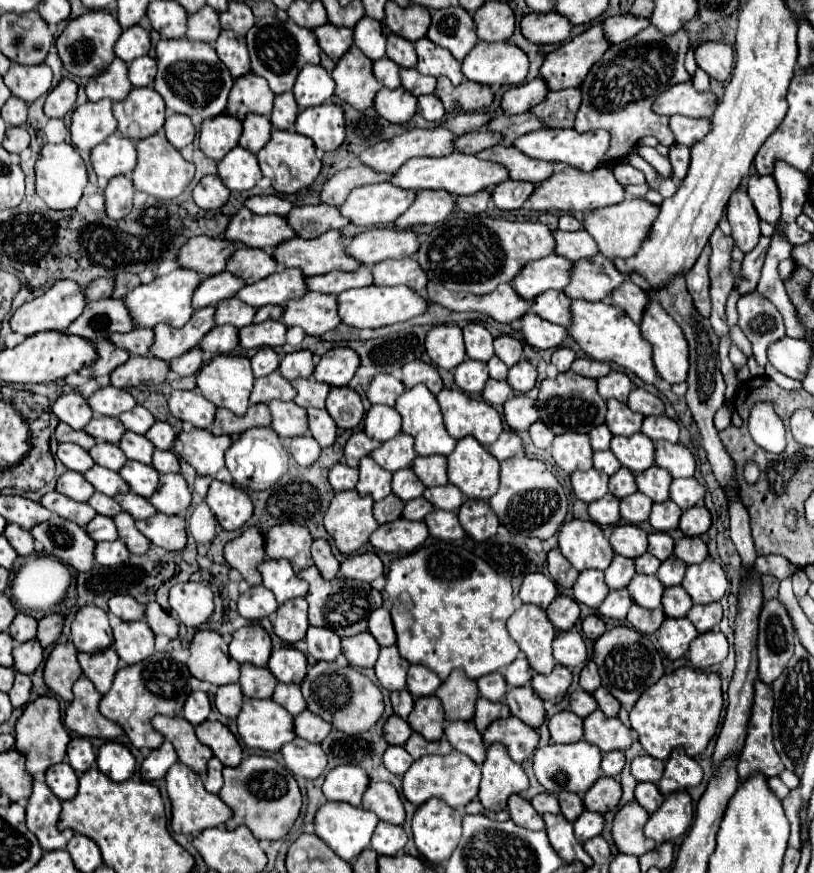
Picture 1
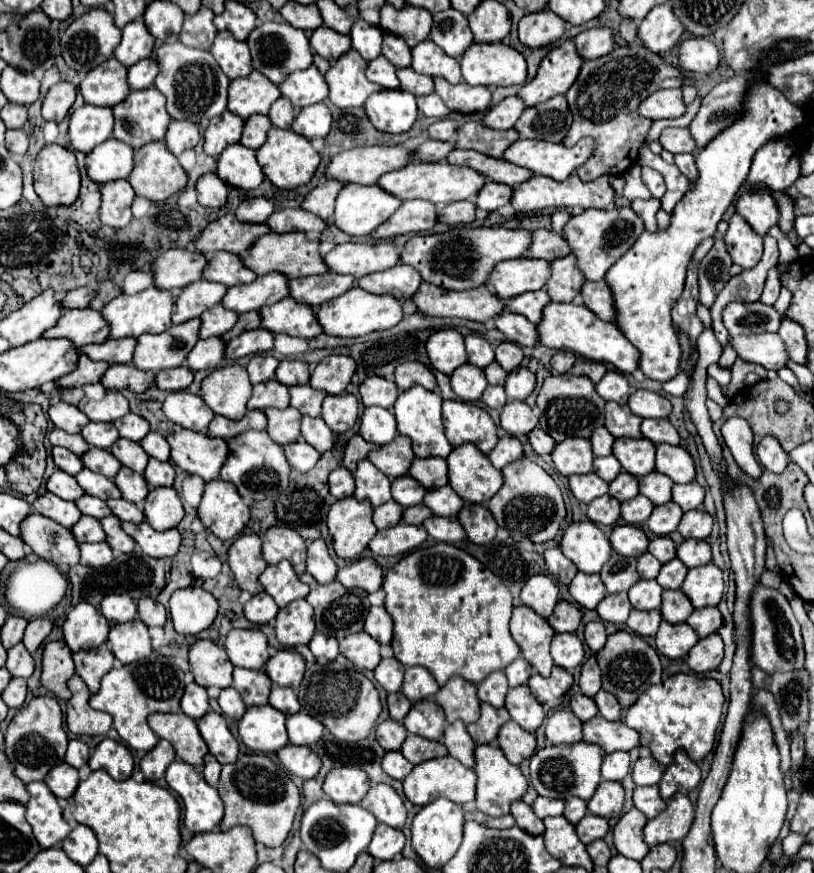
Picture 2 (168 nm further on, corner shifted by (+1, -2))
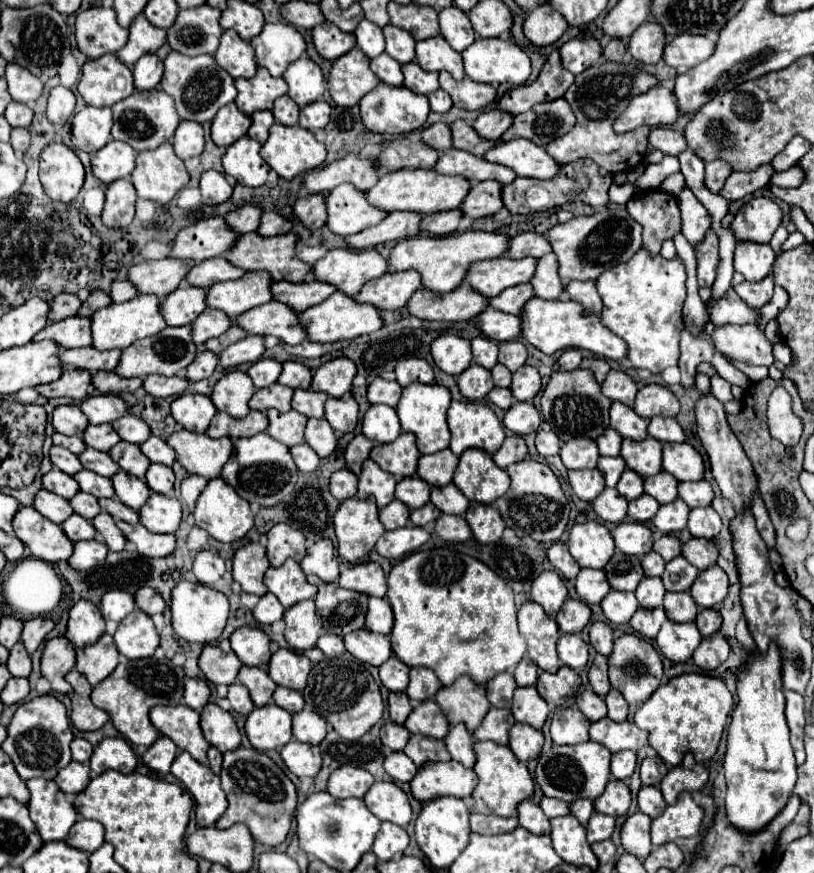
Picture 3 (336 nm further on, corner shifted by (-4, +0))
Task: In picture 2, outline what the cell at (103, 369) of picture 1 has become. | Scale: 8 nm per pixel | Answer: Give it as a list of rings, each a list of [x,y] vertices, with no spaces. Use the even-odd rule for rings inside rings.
[[[80,355],[78,359],[78,367],[68,373],[66,377],[60,377],[60,381],[56,381],[56,385],[60,389],[70,389],[70,387],[82,387],[86,383],[98,383],[102,373],[108,369],[108,363],[102,361],[92,361],[86,355]]]

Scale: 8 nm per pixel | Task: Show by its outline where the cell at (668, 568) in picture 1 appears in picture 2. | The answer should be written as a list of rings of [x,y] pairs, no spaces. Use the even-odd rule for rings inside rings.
[[[672,559],[662,565],[656,581],[662,589],[680,589],[686,579],[686,573],[688,573],[688,567],[680,559]]]

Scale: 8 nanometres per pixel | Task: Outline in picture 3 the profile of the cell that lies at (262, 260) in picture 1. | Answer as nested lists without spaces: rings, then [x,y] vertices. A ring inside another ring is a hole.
[[[213,257],[213,259],[201,261],[199,265],[193,267],[187,275],[187,283],[207,289],[215,283],[221,283],[221,281],[227,281],[227,279],[239,279],[243,275],[245,275],[245,269],[235,267],[225,257]]]

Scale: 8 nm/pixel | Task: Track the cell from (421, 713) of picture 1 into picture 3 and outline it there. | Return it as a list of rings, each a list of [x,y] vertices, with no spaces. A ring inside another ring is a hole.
[[[427,699],[427,701],[421,701],[411,711],[411,715],[405,721],[405,727],[411,733],[421,733],[421,735],[427,735],[427,737],[433,737],[433,739],[443,739],[449,731],[449,721],[443,715],[437,701]]]

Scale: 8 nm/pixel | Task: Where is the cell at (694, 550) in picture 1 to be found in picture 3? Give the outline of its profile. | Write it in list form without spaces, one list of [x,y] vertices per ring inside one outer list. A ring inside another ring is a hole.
[[[689,539],[685,545],[683,545],[683,551],[681,555],[691,561],[699,571],[711,567],[715,561],[717,561],[717,547],[711,539]]]

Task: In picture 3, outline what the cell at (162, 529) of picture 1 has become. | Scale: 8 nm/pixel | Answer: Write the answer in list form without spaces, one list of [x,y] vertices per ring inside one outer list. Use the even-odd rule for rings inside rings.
[[[117,521],[117,527],[135,545],[135,549],[141,555],[147,555],[147,557],[167,557],[167,555],[171,555],[175,551],[175,545],[177,545],[175,535],[151,533],[141,523],[131,525],[131,523]]]

